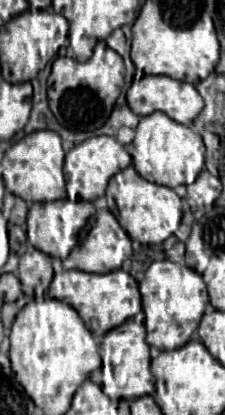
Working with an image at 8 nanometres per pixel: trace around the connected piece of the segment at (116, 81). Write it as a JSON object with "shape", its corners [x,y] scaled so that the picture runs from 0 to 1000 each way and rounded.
{"shape":[[[436,101],[418,135],[382,149],[347,149],[338,130],[320,140],[249,140],[213,188],[213,246],[249,289],[329,318],[436,313],[489,280],[507,246],[551,202],[551,149],[533,130]]]}

